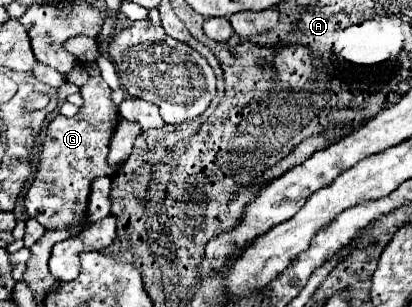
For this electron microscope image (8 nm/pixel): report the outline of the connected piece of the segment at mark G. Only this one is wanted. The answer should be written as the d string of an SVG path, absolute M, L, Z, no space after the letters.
M101 75L89 77L81 87L81 97L85 103L75 117L57 115L49 121L41 155L37 159L37 175L25 195L27 215L37 219L45 229L81 227L87 219L93 179L115 173L107 163L109 141L119 123L119 111L111 101L111 89Z

